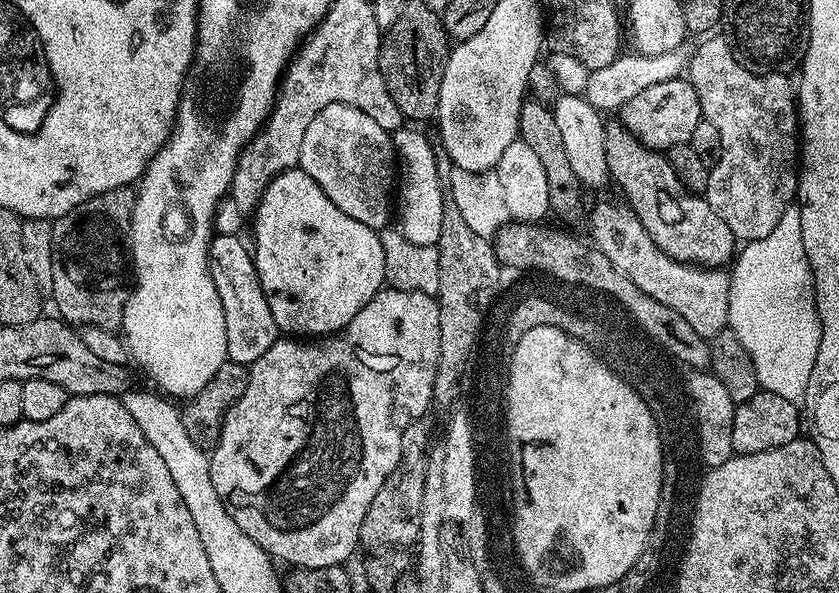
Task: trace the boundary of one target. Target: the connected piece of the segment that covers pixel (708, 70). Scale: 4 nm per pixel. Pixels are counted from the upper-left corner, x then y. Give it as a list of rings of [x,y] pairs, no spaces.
[[[716,34],[704,38],[696,53],[691,53],[686,69],[686,78],[698,90],[698,102],[702,106],[702,119],[711,122],[722,138],[722,154],[708,174],[708,205],[730,226],[737,241],[747,242],[766,238],[778,218],[793,207],[797,199],[798,179],[798,92],[787,75],[771,72],[765,76],[746,70],[736,60],[736,53],[723,35]]]

